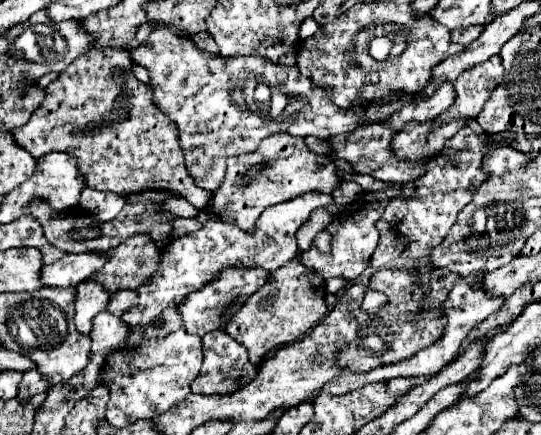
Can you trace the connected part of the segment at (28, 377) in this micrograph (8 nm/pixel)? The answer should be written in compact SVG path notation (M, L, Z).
M30 370L30 372L24 372L24 378L18 386L18 396L16 398L22 404L26 404L32 396L48 392L48 390L50 390L50 382L38 370Z

